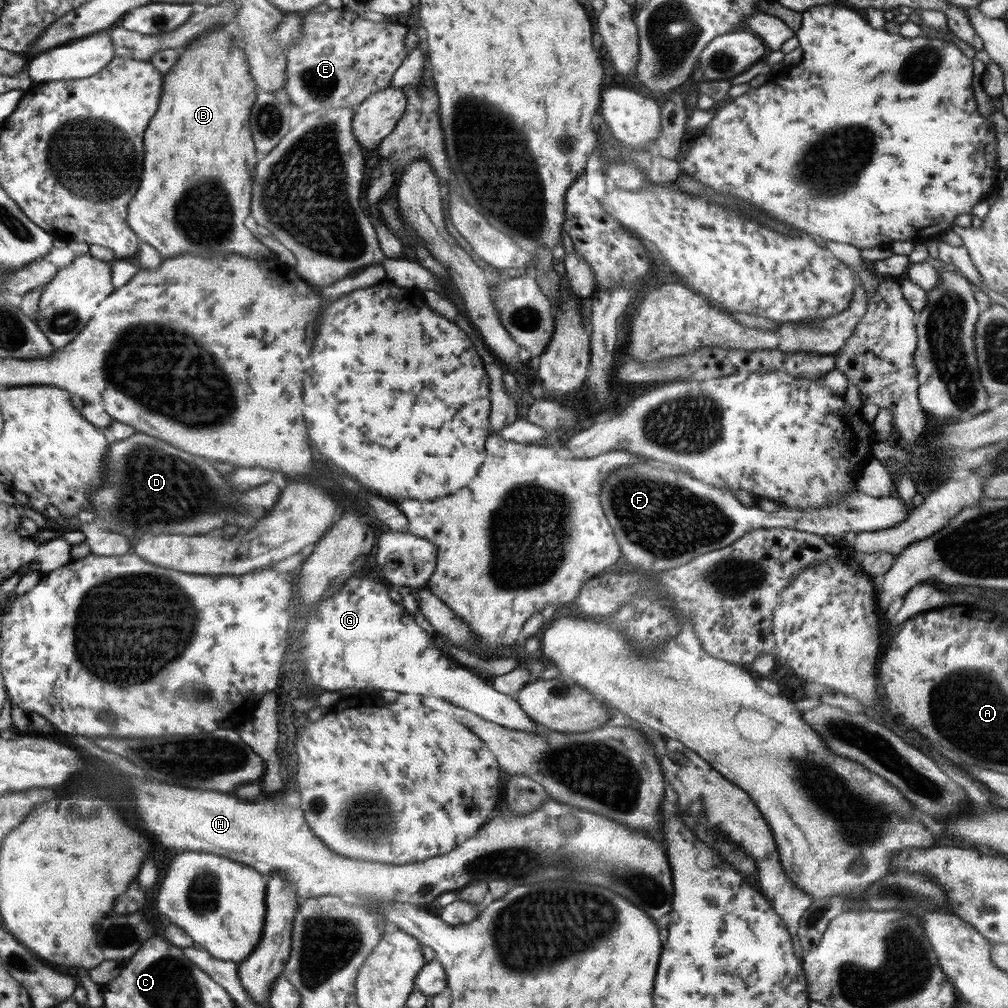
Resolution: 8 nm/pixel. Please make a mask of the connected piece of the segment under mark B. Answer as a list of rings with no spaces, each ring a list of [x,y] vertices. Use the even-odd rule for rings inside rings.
[[[214,27],[205,35],[196,37],[195,40],[183,49],[179,50],[178,62],[174,64],[170,72],[164,76],[162,82],[162,96],[158,105],[158,110],[150,119],[146,134],[144,134],[144,154],[143,154],[143,173],[141,181],[136,191],[136,195],[130,199],[127,208],[127,223],[129,227],[138,235],[140,241],[147,242],[150,246],[158,251],[162,260],[164,258],[174,258],[180,256],[178,252],[192,252],[196,256],[214,256],[214,254],[222,254],[222,252],[234,252],[234,254],[242,254],[242,256],[250,256],[250,260],[268,260],[271,264],[272,256],[276,254],[268,249],[263,243],[256,240],[256,236],[244,226],[244,218],[250,216],[250,196],[252,196],[252,182],[254,182],[254,168],[257,162],[256,149],[253,141],[252,133],[250,133],[250,111],[254,101],[256,101],[256,83],[250,76],[250,68],[246,62],[245,52],[233,43],[233,36],[230,34],[229,27]]]

